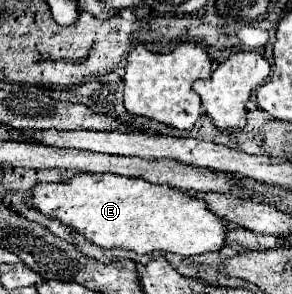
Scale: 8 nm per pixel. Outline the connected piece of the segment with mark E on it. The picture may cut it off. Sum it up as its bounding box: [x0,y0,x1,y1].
[28,172,228,256]

